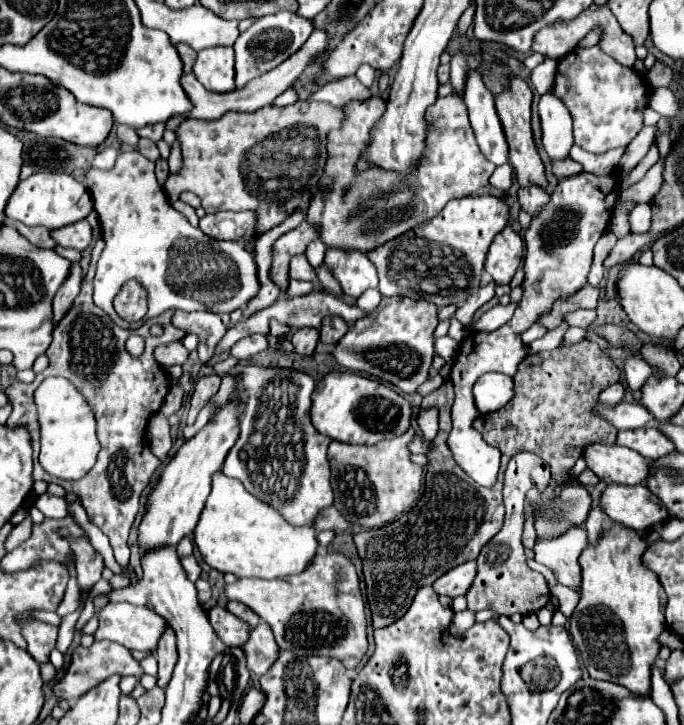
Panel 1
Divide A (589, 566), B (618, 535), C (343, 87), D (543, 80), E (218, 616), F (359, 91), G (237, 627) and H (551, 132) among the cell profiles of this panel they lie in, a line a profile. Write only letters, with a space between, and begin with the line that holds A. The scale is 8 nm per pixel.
A B
C F
D
E G
H

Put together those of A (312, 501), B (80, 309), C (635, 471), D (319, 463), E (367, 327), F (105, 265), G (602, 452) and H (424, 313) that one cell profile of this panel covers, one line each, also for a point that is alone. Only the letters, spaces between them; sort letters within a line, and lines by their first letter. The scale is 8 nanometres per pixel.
A D
B
C G
E H
F

